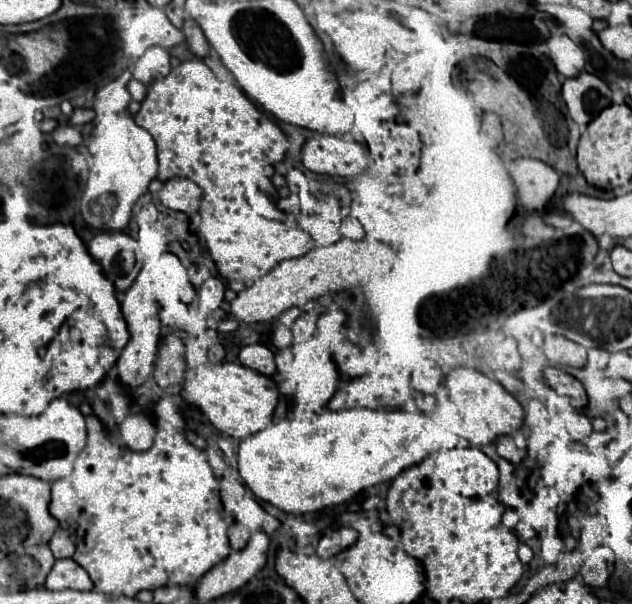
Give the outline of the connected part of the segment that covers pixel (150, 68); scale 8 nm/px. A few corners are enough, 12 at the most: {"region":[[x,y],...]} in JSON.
{"region":[[149,47],[133,65],[133,77],[149,85],[169,75],[171,57]]}

